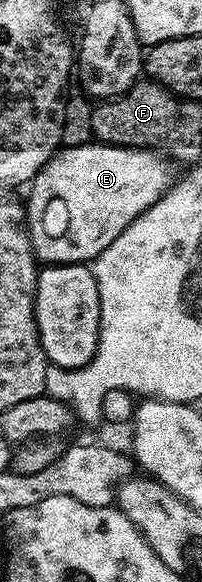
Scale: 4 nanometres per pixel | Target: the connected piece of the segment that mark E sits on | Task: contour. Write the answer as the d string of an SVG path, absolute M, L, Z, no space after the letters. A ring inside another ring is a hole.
M91 143L61 147L27 189L28 233L32 253L41 265L95 261L130 222L157 204L174 183L173 161L153 149Z

